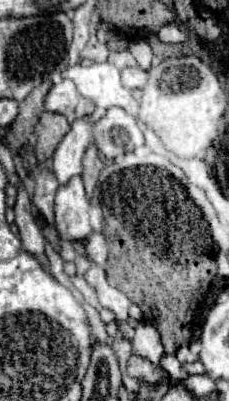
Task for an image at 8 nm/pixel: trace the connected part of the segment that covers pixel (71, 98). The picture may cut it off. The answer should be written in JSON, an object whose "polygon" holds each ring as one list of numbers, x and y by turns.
{"polygon":[[59,80,47,92,45,110,57,112,57,114,63,114,63,116,73,116,77,102,79,102,79,94,77,94,75,84,71,80]]}

